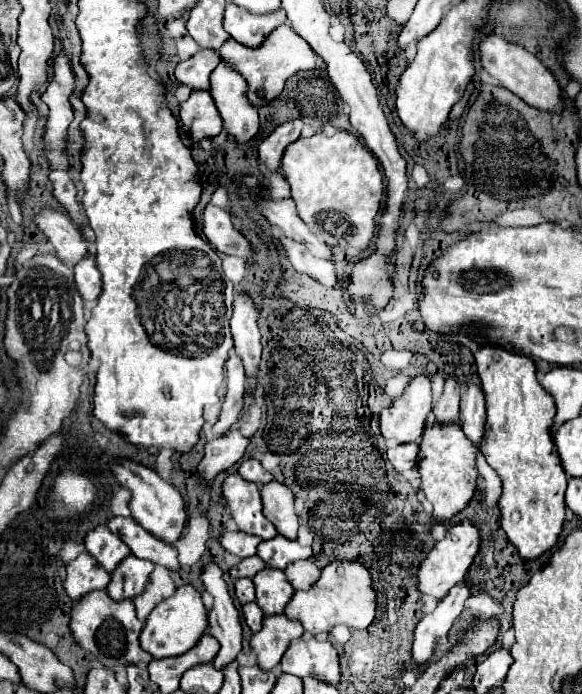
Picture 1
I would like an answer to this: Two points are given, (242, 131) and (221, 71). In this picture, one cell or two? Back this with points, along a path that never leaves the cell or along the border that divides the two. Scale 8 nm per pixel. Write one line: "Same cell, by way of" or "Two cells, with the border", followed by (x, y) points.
Same cell, by way of (229, 102)

